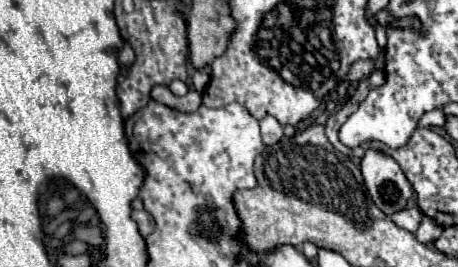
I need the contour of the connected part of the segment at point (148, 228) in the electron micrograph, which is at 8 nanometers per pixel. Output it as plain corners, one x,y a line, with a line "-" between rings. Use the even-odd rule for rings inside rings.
140,210
140,212
132,212
132,220
138,224
138,230
140,230
140,234
142,234
142,238
148,238
150,234
152,234
152,230
154,230
154,220
152,220
152,216
148,214
148,212
144,212
144,210

